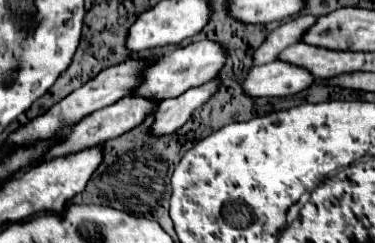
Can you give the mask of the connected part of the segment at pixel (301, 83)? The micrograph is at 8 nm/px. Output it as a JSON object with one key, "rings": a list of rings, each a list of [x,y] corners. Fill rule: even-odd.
{"rings":[[[271,62],[265,66],[255,66],[243,84],[249,96],[289,96],[313,86],[311,74],[303,72],[301,66],[291,66],[291,62]]]}

